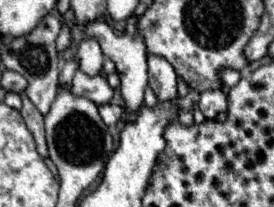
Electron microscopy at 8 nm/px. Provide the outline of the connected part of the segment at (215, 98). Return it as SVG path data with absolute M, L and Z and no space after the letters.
M204 90L200 94L200 102L198 102L198 108L202 110L202 114L212 120L216 118L218 114L226 112L226 94L222 90Z

